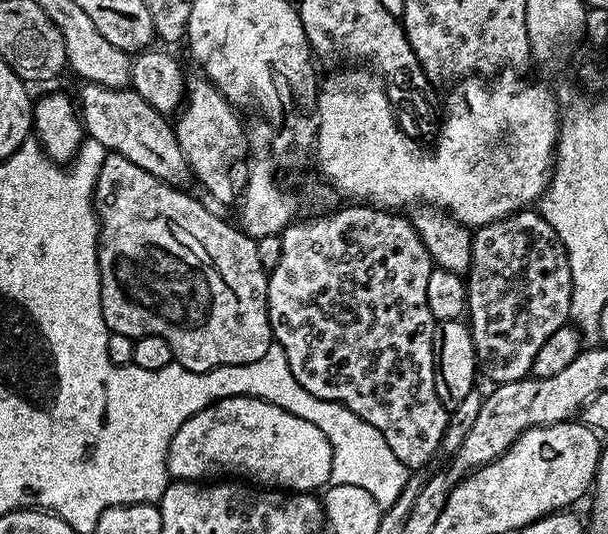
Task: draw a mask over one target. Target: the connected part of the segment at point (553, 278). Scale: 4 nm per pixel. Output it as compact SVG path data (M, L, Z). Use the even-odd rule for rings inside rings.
M531 208L478 227L471 239L471 267L467 269L465 283L465 314L475 345L475 361L482 377L484 374L491 384L528 377L541 344L545 344L557 328L568 325L571 317L571 257L565 252L565 244L561 244L557 232L553 232L542 214Z

